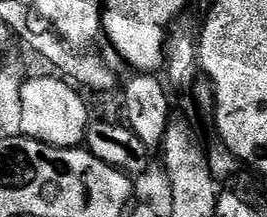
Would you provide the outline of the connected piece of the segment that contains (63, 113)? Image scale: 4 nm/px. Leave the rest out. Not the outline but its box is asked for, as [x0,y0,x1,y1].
[21,75,91,147]

